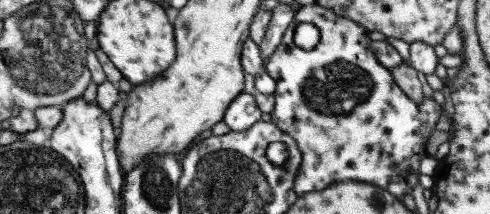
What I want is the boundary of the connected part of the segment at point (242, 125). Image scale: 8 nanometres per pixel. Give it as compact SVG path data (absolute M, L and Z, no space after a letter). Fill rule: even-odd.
M241 93L225 109L222 121L230 131L241 132L259 121L261 112L252 94Z

